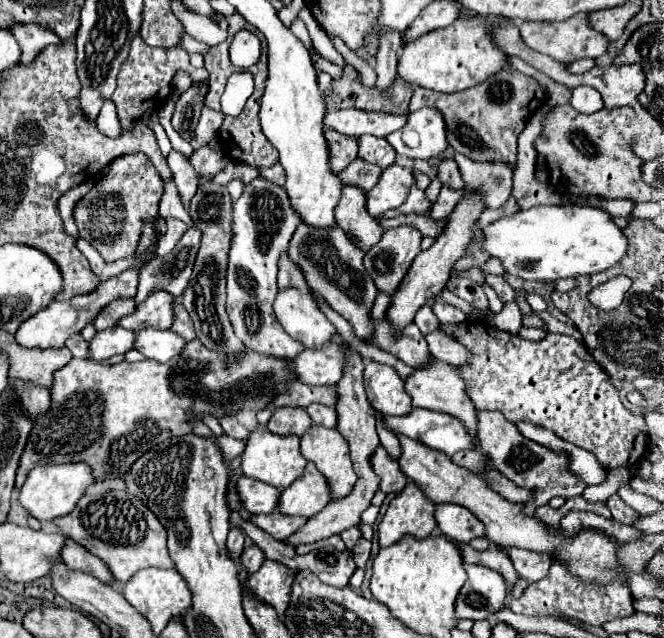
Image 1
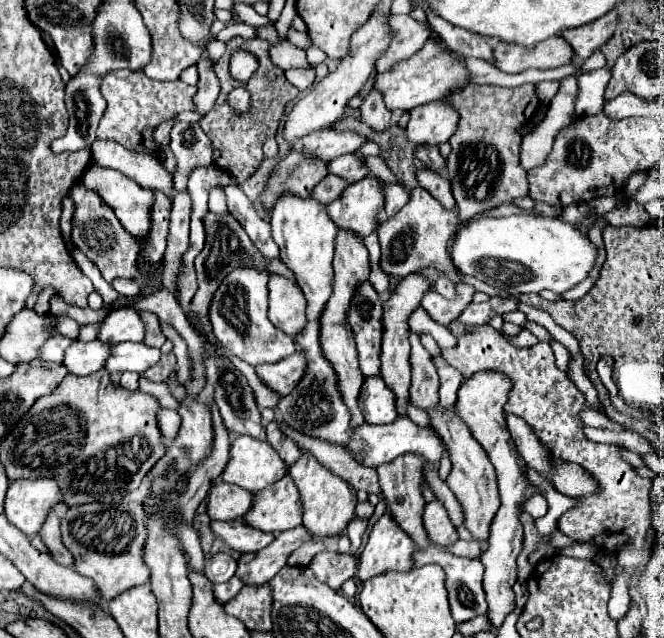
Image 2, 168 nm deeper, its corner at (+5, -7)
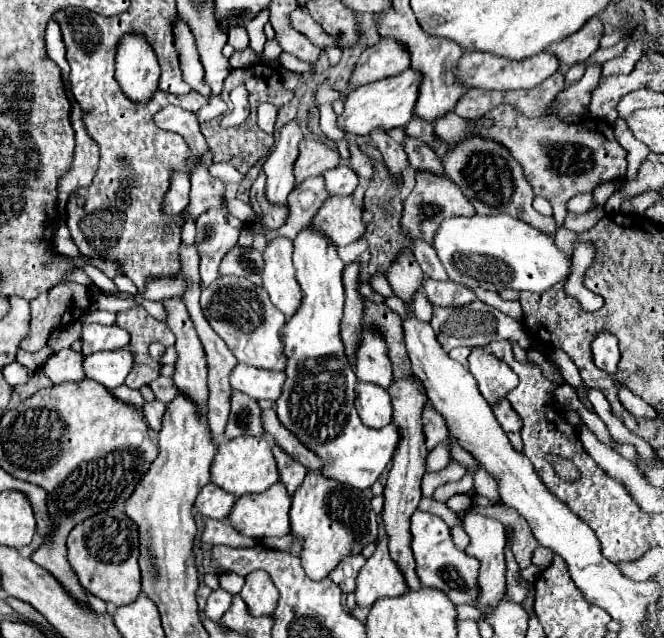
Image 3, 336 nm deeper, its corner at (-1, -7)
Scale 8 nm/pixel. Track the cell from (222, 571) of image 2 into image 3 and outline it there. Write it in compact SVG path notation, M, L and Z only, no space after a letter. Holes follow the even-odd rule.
M218 573L218 579L220 579L220 587L230 591L230 593L238 593L244 585L244 577L236 575L236 573Z

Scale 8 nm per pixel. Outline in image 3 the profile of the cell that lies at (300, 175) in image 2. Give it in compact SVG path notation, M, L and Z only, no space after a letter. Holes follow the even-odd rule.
M260 171L258 179L254 181L254 185L250 189L250 201L252 201L252 207L254 207L260 223L268 229L280 227L290 215L288 205L276 205L266 197L266 175L264 175L264 171Z

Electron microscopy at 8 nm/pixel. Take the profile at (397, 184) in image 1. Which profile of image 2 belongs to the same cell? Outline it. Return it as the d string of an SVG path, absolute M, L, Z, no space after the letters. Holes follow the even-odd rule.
M366 177L348 185L338 199L326 205L326 211L330 211L330 219L334 219L338 229L368 237L378 225L376 213L380 207L384 207L380 183L372 177Z

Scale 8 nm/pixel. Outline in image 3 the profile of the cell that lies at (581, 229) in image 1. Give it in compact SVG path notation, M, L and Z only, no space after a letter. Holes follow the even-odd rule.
M510 215L444 219L434 235L434 249L440 255L448 277L470 289L482 287L496 293L502 289L544 293L572 275L572 259L558 249L552 235Z

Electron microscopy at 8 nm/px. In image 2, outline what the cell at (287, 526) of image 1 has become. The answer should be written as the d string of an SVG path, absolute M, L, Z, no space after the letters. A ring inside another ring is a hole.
M210 521L210 529L218 539L224 541L230 549L240 553L256 553L274 541L272 533L262 533L250 529L244 521Z

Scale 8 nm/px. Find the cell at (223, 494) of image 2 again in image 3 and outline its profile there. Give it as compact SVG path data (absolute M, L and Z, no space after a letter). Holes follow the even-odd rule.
M208 483L200 495L196 497L196 511L200 511L204 517L210 517L210 519L218 519L218 521L224 521L232 507L236 503L236 495L228 493L228 491L222 491L220 487L216 487L214 483Z

